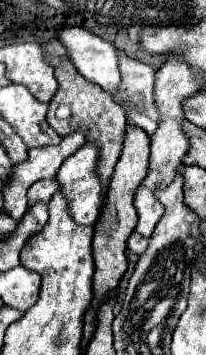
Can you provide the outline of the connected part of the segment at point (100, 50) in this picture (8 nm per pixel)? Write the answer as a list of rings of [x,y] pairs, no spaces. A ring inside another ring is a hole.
[[[80,26],[58,28],[58,40],[66,48],[74,68],[102,90],[114,94],[120,84],[116,48]]]

